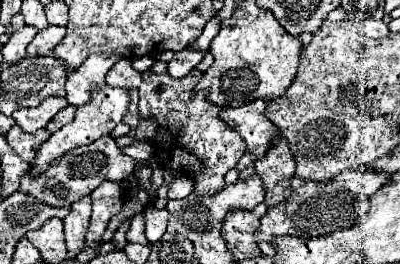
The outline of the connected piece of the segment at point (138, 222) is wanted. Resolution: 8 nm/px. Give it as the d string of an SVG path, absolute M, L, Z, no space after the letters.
M134 215L132 217L132 225L130 225L130 231L126 233L128 241L130 243L142 243L142 245L150 245L146 235L144 235L144 215Z

